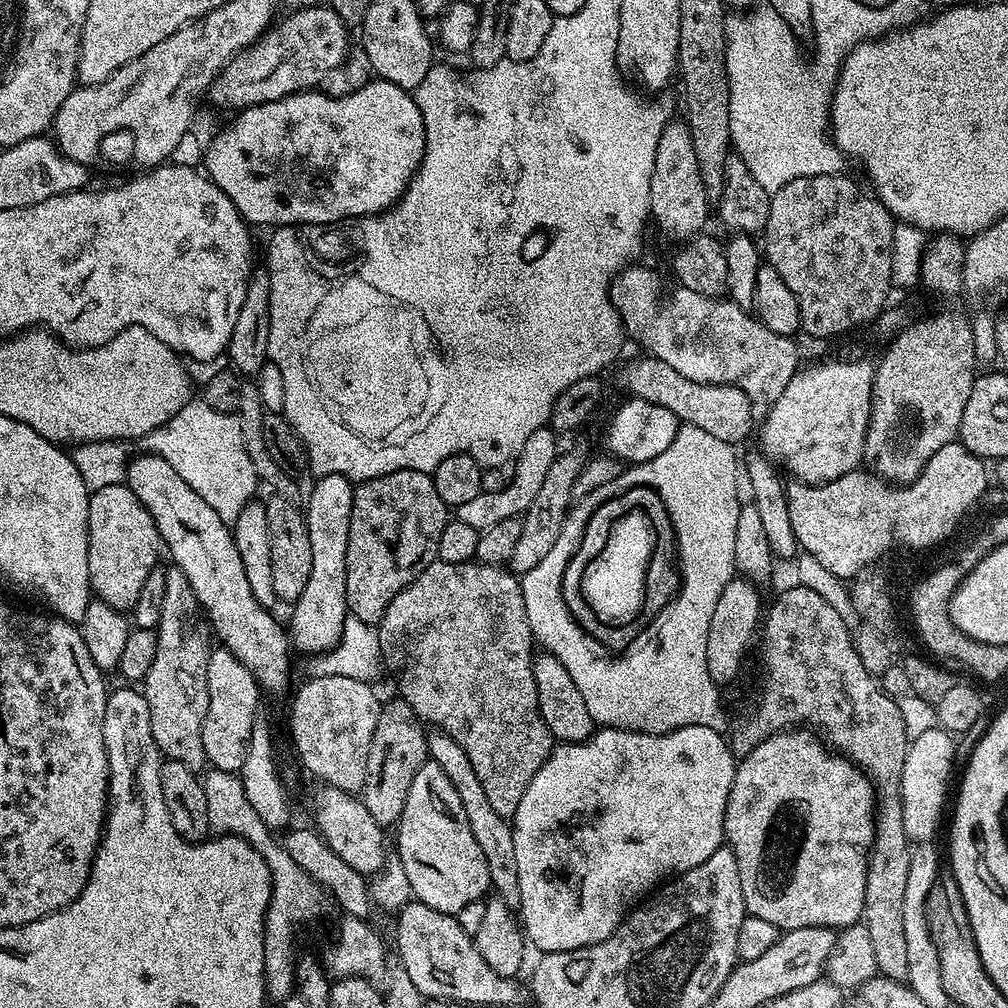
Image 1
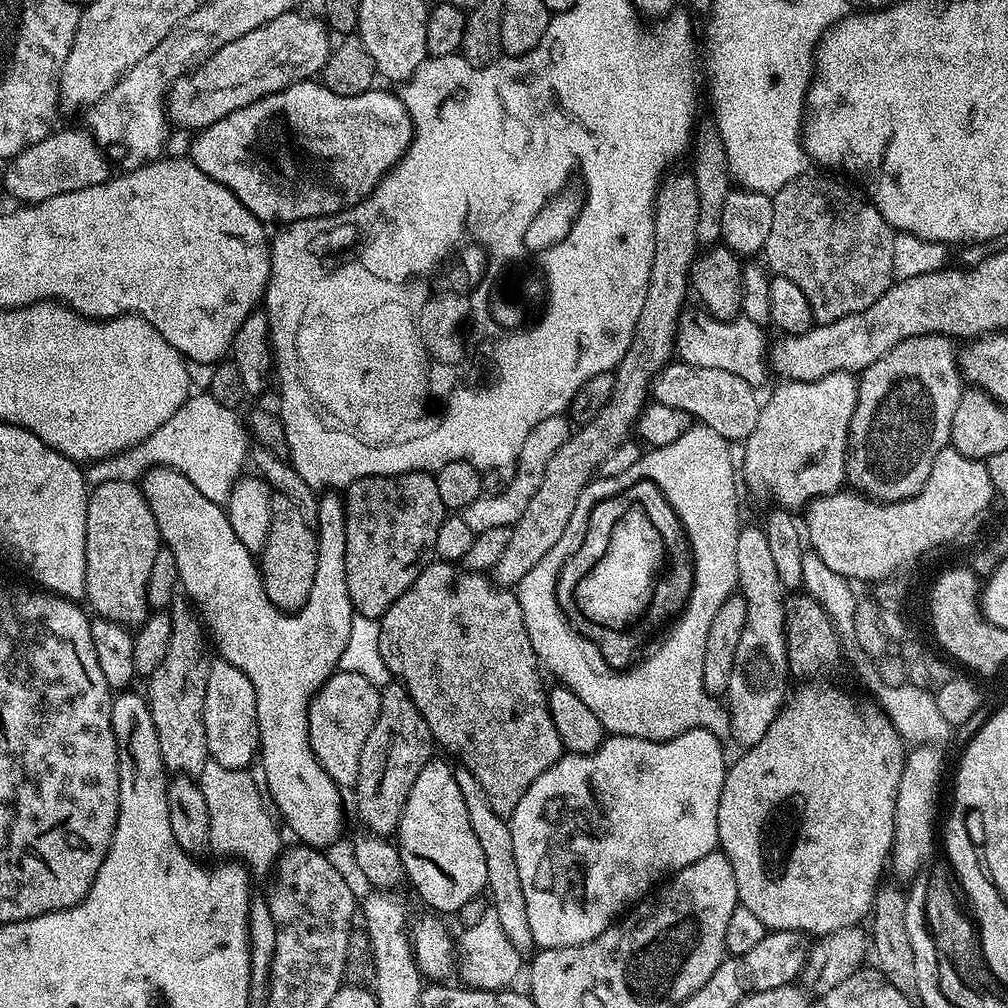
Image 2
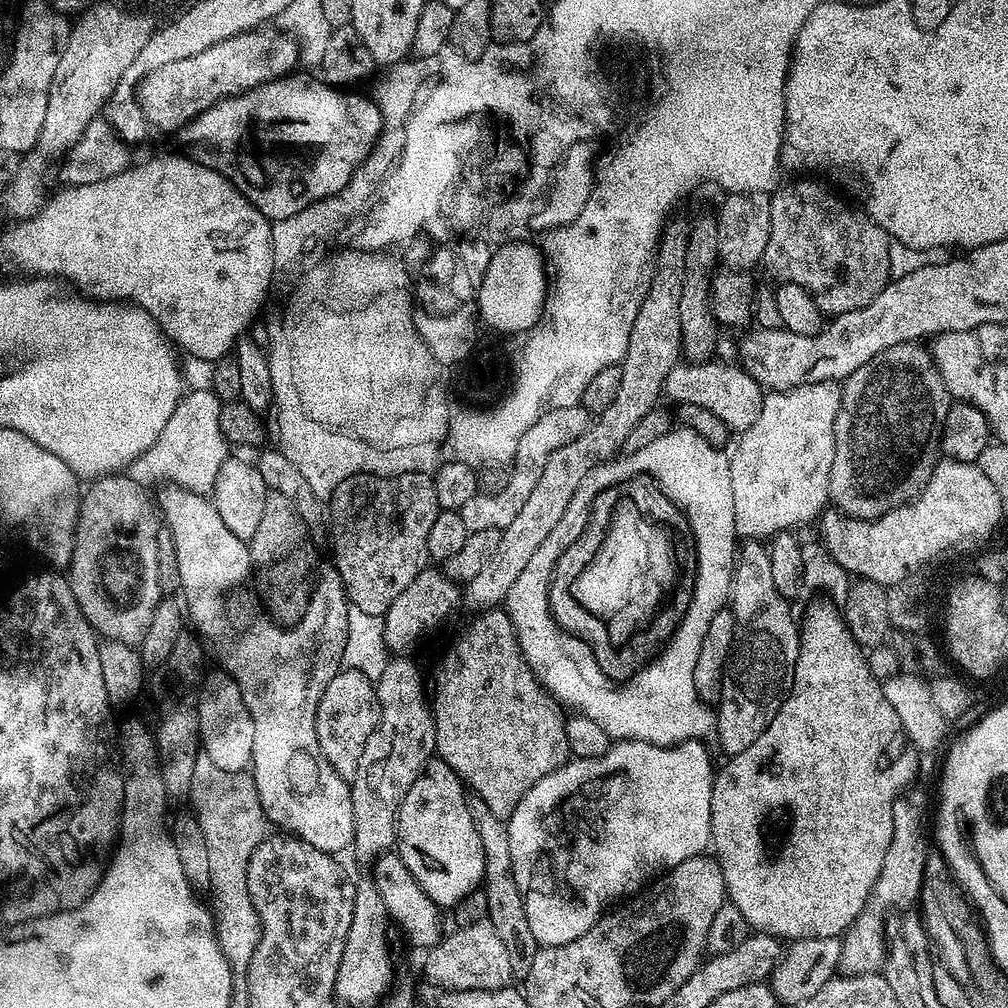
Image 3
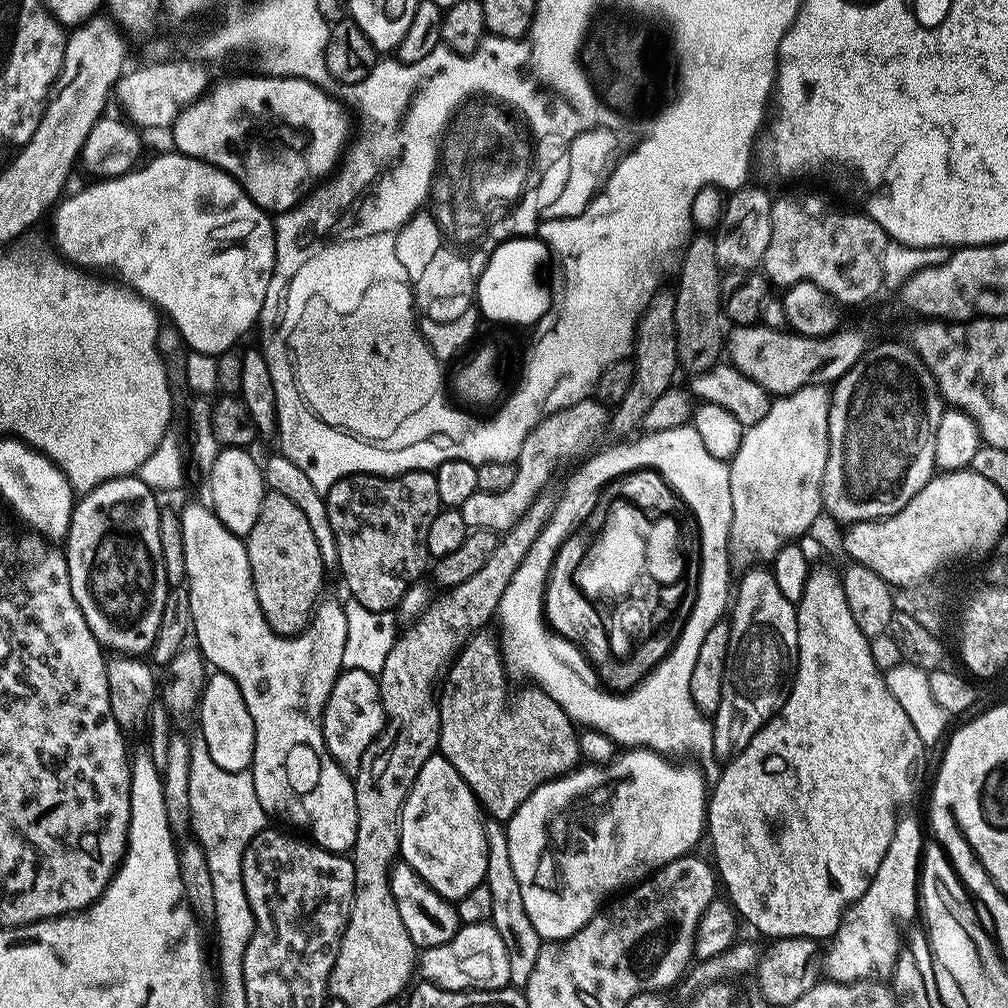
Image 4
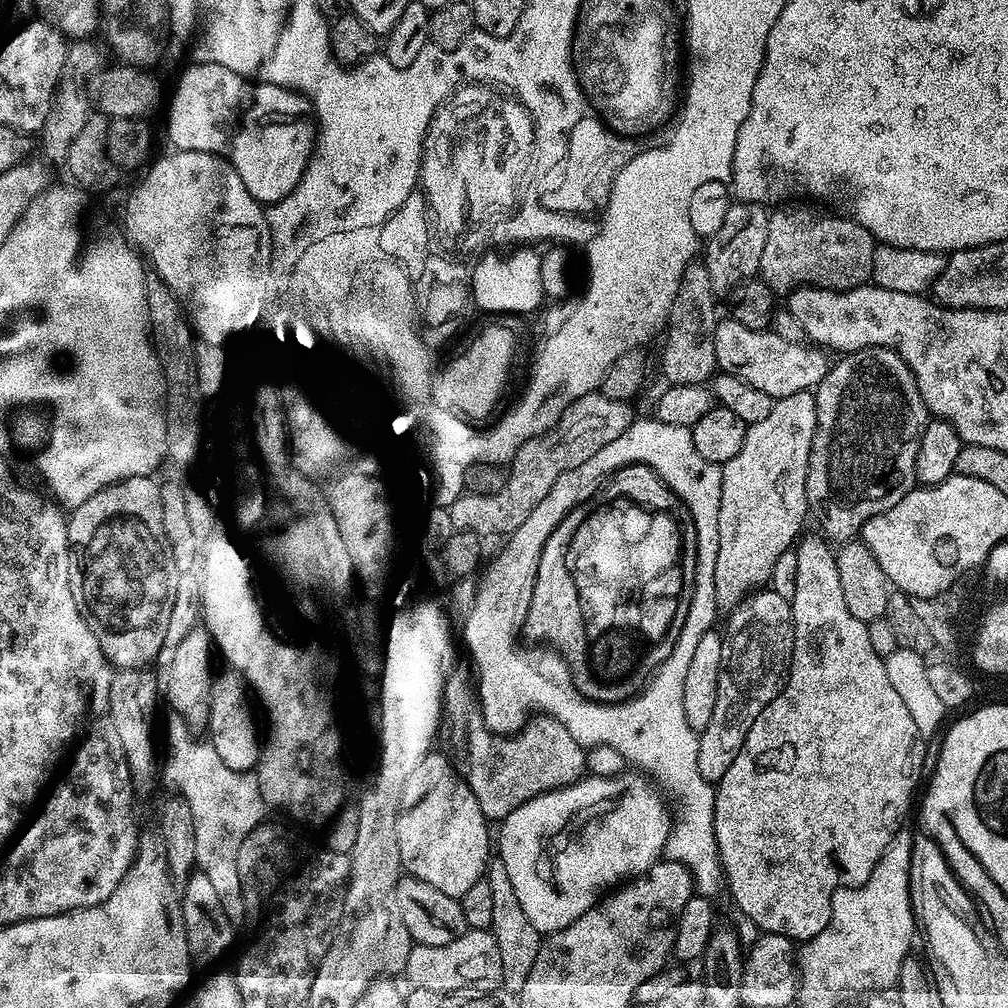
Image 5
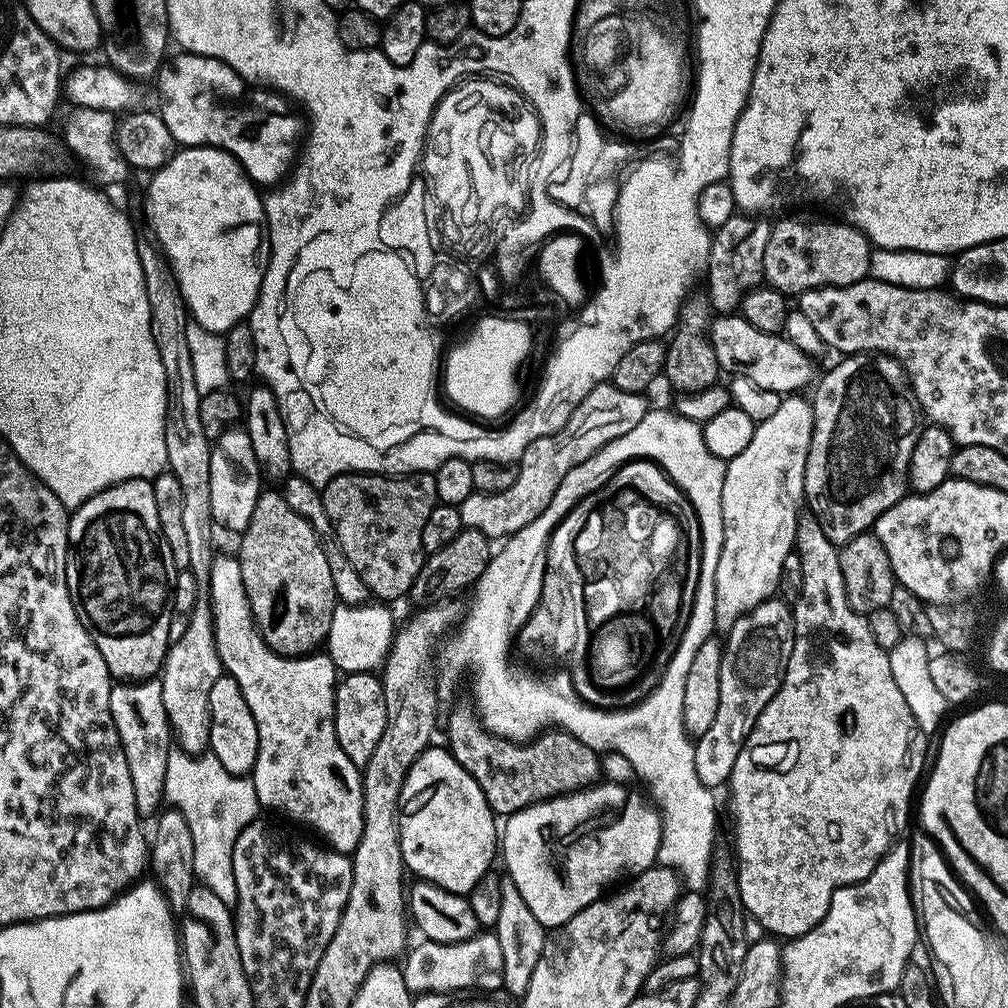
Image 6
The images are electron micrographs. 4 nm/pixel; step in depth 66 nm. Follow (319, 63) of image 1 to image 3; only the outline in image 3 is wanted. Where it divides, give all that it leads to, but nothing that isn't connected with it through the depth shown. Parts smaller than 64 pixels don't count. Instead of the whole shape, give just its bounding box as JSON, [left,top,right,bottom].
[138,30,298,132]

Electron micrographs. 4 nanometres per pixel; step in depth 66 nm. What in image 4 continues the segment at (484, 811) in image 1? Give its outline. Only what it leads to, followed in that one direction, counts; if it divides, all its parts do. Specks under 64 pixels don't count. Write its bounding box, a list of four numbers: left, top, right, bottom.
[484,819,542,990]

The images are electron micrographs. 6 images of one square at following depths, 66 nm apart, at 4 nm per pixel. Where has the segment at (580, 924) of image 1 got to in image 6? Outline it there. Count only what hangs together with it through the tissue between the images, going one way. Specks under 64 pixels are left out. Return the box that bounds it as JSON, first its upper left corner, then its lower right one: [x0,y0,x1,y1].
[502,782,660,930]

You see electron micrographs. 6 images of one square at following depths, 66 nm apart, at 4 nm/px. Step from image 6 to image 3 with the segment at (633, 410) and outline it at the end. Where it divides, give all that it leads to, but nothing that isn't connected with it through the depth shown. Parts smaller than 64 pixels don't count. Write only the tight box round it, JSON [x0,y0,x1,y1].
[460,406,590,532]

